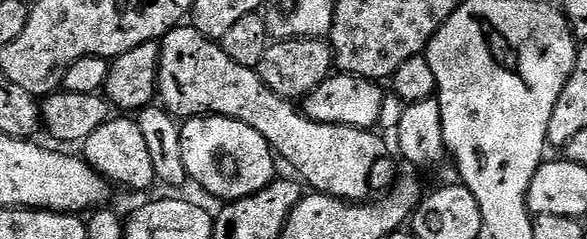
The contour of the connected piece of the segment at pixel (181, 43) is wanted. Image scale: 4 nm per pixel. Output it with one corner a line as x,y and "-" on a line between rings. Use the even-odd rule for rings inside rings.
184,23
184,24
181,24
181,25
180,25
180,26
179,26
179,27
177,27
177,28
174,28
174,29
172,29
172,30
170,30
170,32
169,32
169,33
167,33
167,34
166,34
166,36
165,36
165,37
163,37
163,38
162,38
162,44
161,44
161,45
160,45
160,83
159,83
159,86
158,86
158,97
159,97
159,100
160,100
160,101
161,101
161,102
162,102
162,105
163,105
163,108
165,108
165,109
167,109
167,110
168,110
168,112
169,112
169,113
171,113
171,114
172,114
172,116
173,116
173,117
175,117
175,118
177,118
177,119
187,119
187,118
189,118
189,117
206,117
206,116
209,116
209,115
211,115
211,116
213,116
213,117
232,117
232,118
234,118
234,119
235,119
235,120
236,120
236,121
241,121
241,122
242,122
242,123
246,123
246,124
247,124
247,125
249,125
249,126
250,126
250,127
254,127
254,131
258,131
258,135
262,135
262,136
263,136
263,137
264,137
264,138
265,138
265,139
266,139
266,143
267,143
267,144
268,144
268,146
269,146
269,147
270,147
270,148
271,148
271,149
272,149
272,151
273,151
273,153
275,153
275,154
276,154
276,156
277,156
277,158
279,158
279,160
280,160
280,161
281,161
281,162
284,162
284,161
289,161
289,163
290,163
290,164
292,164
292,165
293,165
293,167
294,167
294,168
296,168
296,169
297,169
297,171
298,171
298,172
300,172
300,173
301,173
301,175
300,175
300,174
299,174
299,176
300,176
300,177
301,177
301,178
303,178
303,180
304,180
304,181
305,181
305,182
306,182
306,185
307,185
307,181
306,181
306,180
308,180
308,185
309,185
309,186
308,186
308,185
307,185
307,188
308,188
308,189
309,189
309,190
312,190
312,191
315,191
315,192
317,192
317,193
324,193
324,194
326,194
326,195
327,195
327,197
336,197
336,198
338,198
338,200
339,200
339,201
350,201
350,202
353,202
353,203
368,203
368,202
371,202
371,201
372,201
372,200
373,200
373,199
376,199
376,198
379,198
379,197
380,197
380,196
381,196
381,195
384,195
384,194
387,194
387,193
388,193
388,192
389,192
389,190
391,190
391,189
392,189
392,188
393,188
393,186
395,186
395,185
396,185
396,184
397,184
397,181
398,181
398,176
397,176
397,177
396,177
396,161
397,161
397,158
396,158
396,157
395,157
395,156
394,156
394,153
393,153
393,157
394,157
394,158
392,158
392,153
391,153
391,151
390,151
390,150
388,150
388,145
387,145
387,143
386,143
386,142
384,142
384,141
383,141
383,139
382,139
382,138
380,138
380,137
379,137
379,135
378,135
378,134
379,134
379,132
376,132
376,131
369,131
369,130
366,130
366,129
355,129
355,128
354,128
354,127
346,127
346,126
345,126
345,125
331,125
331,124
330,124
330,123
314,123
314,122
313,122
313,121
312,121
312,120
310,120
310,119
309,119
309,117
308,117
308,116
306,116
306,114
305,114
305,113
303,113
303,112
302,112
302,111
301,111
301,110
300,110
300,109
299,109
299,108
297,108
297,106
296,106
296,105
295,105
295,104
293,104
293,102
291,102
291,101
285,101
285,100
284,100
284,98
282,98
282,97
280,97
280,96
279,96
279,95
277,95
277,93
275,93
275,92
274,92
274,91
270,91
270,87
266,87
266,83
265,83
265,82
264,82
264,81
263,81
263,79
262,79
262,78
260,78
260,74
259,74
259,72
257,72
257,70
255,70
255,69
251,69
251,68
250,68
250,67
242,67
242,63
234,63
234,59
230,59
230,55
226,55
226,51
225,51
225,50
224,50
224,48
223,48
223,47
222,47
222,46
220,46
220,44
218,44
218,43
217,43
217,42
215,42
215,41
212,41
212,40
210,40
210,38
208,38
208,37
207,37
207,36
206,36
206,35
202,35
202,34
201,34
201,33
200,33
200,32
199,32
199,31
197,31
197,29
194,29
194,28
192,28
192,26
191,26
191,24
188,24
188,23

